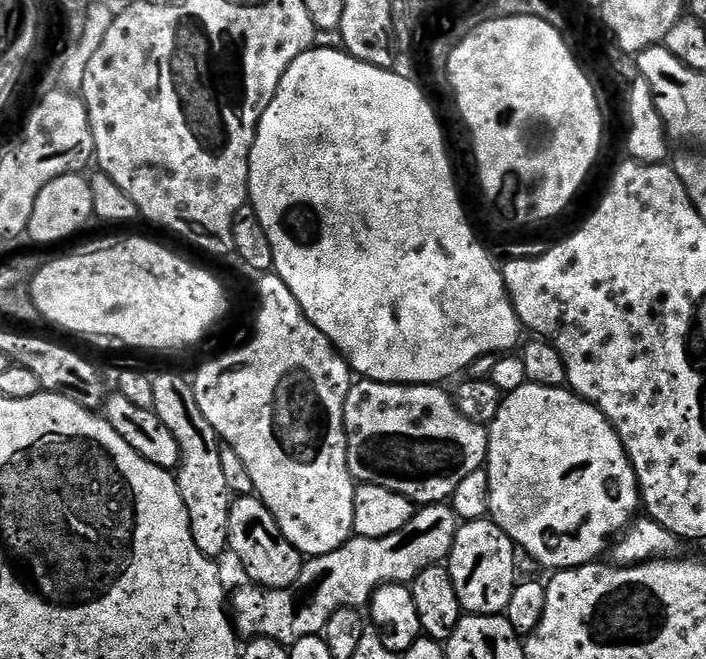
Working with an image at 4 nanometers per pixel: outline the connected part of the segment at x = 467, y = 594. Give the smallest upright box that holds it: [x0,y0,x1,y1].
[446,518,518,616]

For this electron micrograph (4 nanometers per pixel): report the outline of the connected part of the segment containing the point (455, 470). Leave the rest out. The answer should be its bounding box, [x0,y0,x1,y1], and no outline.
[344,378,488,502]

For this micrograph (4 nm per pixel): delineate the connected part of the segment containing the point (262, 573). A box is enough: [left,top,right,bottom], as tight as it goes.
[229,496,306,588]

